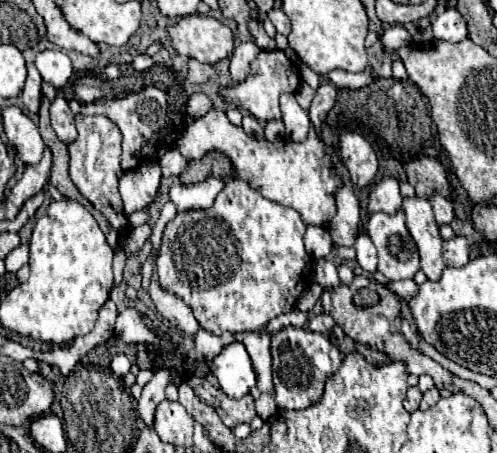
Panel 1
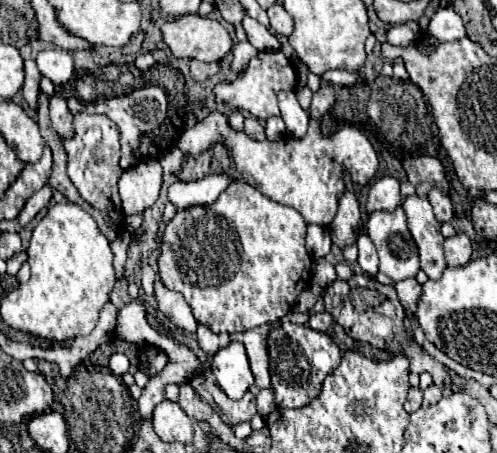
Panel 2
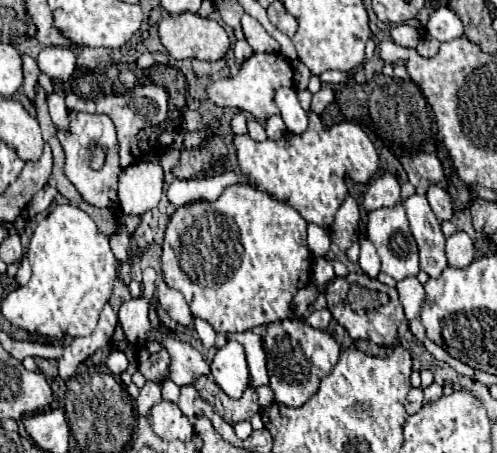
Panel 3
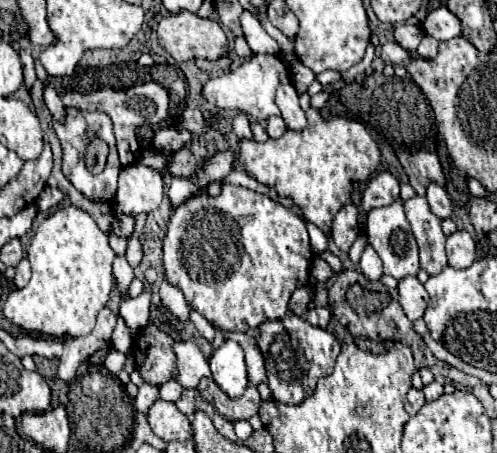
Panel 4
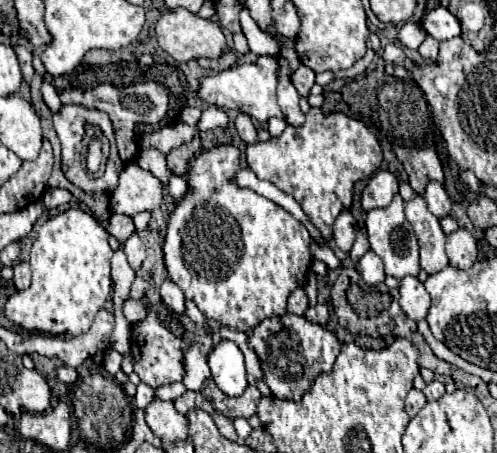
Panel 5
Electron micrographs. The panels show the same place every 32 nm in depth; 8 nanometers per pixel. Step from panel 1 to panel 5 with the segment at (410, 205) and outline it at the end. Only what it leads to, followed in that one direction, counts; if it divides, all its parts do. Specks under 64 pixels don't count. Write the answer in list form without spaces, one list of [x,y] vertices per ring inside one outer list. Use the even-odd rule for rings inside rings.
[[[414,196],[404,204],[404,212],[420,246],[420,266],[428,274],[436,274],[448,266],[448,256],[444,252],[444,232],[440,220],[428,210],[422,196]]]

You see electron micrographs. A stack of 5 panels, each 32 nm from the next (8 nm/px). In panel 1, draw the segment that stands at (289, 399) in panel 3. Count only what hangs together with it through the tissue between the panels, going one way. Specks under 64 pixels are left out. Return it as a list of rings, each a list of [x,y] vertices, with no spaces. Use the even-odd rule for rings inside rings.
[[[292,328],[280,330],[272,336],[272,370],[274,370],[274,400],[280,410],[304,410],[316,402],[320,402],[320,396],[324,394],[324,384],[328,376],[332,376],[340,364],[342,364],[342,352],[322,334],[304,330],[304,328]]]

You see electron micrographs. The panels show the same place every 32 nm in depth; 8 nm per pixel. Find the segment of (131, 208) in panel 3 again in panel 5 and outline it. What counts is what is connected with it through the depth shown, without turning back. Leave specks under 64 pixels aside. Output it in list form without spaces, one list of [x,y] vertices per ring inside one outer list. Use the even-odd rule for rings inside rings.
[[[126,164],[124,170],[120,172],[120,182],[118,188],[110,194],[110,212],[114,214],[126,214],[126,216],[134,216],[138,212],[152,212],[162,204],[162,182],[160,178],[156,178],[152,172],[140,168],[138,164]]]

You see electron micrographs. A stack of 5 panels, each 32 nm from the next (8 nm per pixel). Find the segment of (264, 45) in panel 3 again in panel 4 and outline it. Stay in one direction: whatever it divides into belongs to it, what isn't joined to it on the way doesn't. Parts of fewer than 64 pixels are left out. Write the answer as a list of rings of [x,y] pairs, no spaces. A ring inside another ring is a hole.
[[[244,12],[240,22],[242,22],[244,38],[254,54],[280,54],[278,42],[266,34],[262,24],[250,12]]]

